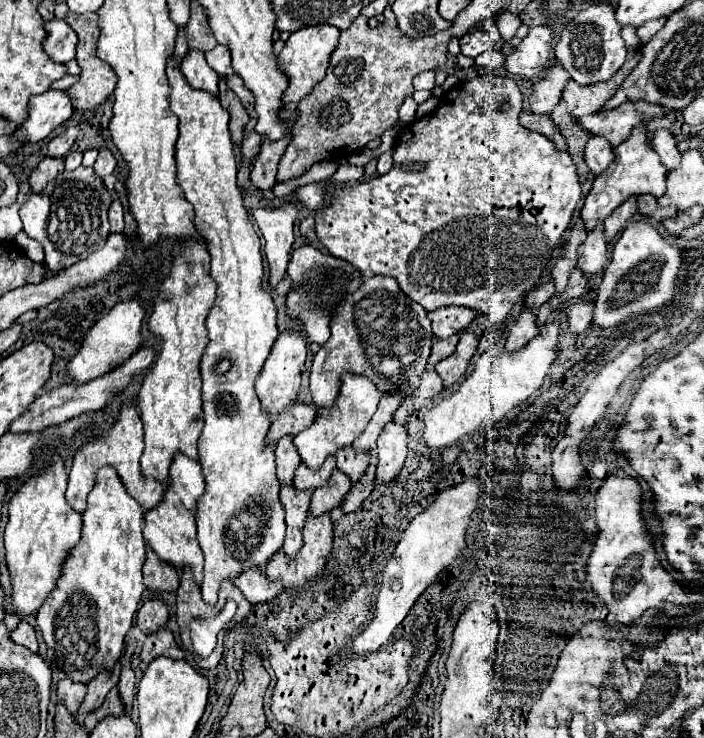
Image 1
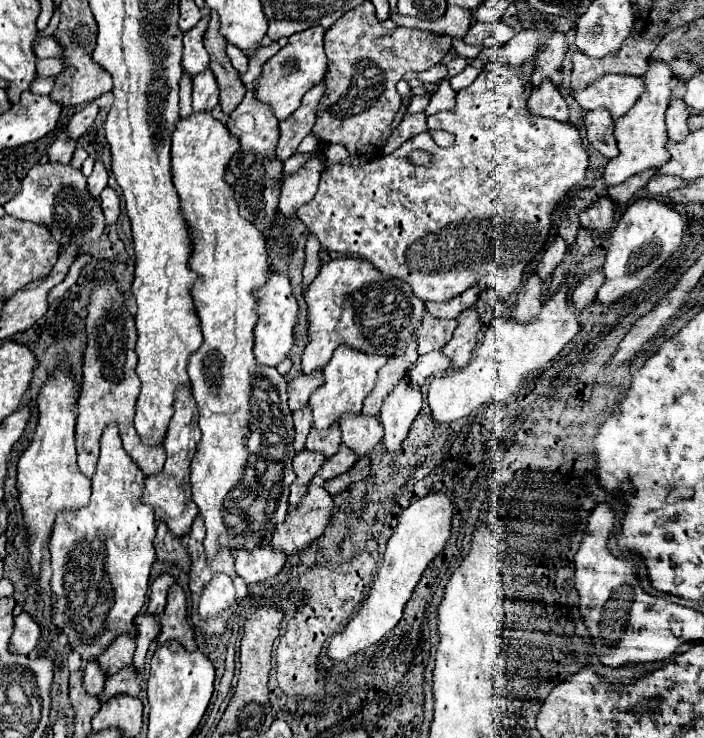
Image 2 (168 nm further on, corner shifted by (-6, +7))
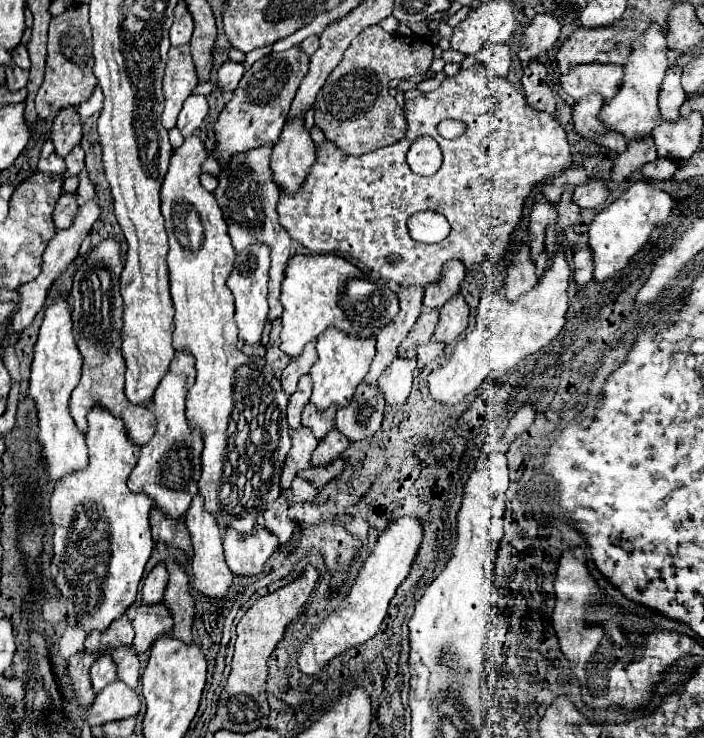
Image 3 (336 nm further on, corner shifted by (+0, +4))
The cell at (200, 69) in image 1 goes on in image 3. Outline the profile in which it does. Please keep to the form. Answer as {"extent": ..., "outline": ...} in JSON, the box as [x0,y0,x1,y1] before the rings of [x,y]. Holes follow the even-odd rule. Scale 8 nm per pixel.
{"extent":[178,95,208,137],"outline":[[[190,95],[186,101],[184,101],[184,107],[178,115],[178,129],[182,133],[182,137],[190,137],[194,129],[198,129],[198,125],[204,121],[208,113],[208,101],[206,97],[200,97],[200,95]]]}

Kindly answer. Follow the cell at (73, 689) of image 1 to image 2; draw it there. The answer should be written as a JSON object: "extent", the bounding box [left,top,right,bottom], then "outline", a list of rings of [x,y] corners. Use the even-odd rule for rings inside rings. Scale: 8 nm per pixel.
{"extent":[84,662,106,696],"outline":[[[88,662],[84,666],[84,690],[88,696],[98,696],[104,688],[104,680],[106,676],[100,672],[100,666],[98,662]]]}

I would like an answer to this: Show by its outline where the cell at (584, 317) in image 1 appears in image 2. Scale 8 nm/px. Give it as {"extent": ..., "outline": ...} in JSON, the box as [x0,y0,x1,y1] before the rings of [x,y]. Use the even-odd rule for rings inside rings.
{"extent":[572,270,604,310],"outline":[[[594,270],[590,272],[578,286],[576,290],[572,292],[572,300],[574,300],[574,306],[578,310],[584,310],[586,306],[590,306],[594,300],[596,300],[596,294],[600,290],[600,286],[604,284],[604,274],[600,270]]]}

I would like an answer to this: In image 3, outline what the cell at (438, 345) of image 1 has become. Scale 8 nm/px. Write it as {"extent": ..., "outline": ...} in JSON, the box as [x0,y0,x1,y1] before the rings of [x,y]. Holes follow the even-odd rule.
{"extent":[398,309,438,353],"outline":[[[424,309],[422,315],[418,317],[416,325],[410,329],[408,337],[404,339],[404,343],[398,345],[400,353],[404,353],[404,351],[410,349],[410,347],[428,343],[428,341],[432,339],[432,335],[434,335],[434,327],[436,327],[436,323],[438,323],[438,311],[434,311],[434,309]]]}

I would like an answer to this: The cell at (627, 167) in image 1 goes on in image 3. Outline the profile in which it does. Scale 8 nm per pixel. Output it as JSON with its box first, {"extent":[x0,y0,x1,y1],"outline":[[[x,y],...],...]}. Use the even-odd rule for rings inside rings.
{"extent":[600,23,668,141],"outline":[[[652,23],[638,39],[634,39],[634,47],[626,59],[624,67],[624,79],[618,89],[618,93],[600,109],[600,119],[608,125],[608,129],[622,133],[628,141],[630,139],[644,139],[652,133],[652,129],[658,125],[656,115],[658,111],[658,89],[664,79],[664,73],[668,69],[668,47],[664,31],[658,23]]]}

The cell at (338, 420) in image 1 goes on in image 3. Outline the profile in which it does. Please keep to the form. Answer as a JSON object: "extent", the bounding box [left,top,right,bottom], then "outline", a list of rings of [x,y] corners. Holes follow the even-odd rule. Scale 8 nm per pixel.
{"extent":[310,327,376,411],"outline":[[[328,327],[326,331],[322,331],[322,335],[318,337],[318,345],[316,345],[318,361],[310,369],[310,375],[312,375],[312,381],[314,381],[310,401],[314,401],[314,405],[318,409],[324,411],[332,403],[336,403],[336,405],[350,403],[356,385],[366,377],[370,361],[376,355],[374,343],[376,343],[374,337],[360,339],[360,337],[348,335],[340,329],[334,329],[334,327]]]}

